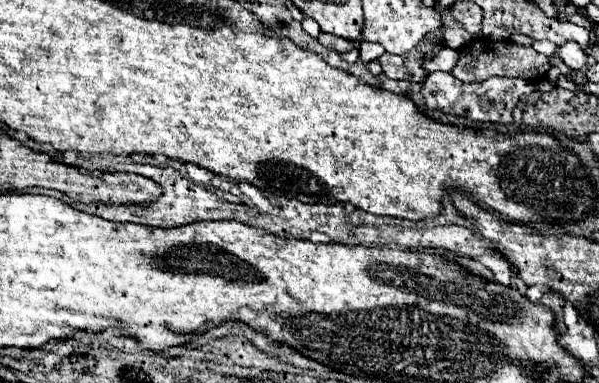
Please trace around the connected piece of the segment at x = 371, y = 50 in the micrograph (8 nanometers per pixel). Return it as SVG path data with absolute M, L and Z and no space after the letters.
M362 41L362 45L360 45L360 61L362 61L362 63L374 61L374 59L378 59L382 53L384 53L384 49L382 49L378 43L366 43L366 41Z

